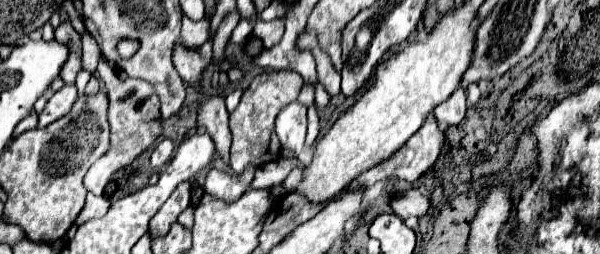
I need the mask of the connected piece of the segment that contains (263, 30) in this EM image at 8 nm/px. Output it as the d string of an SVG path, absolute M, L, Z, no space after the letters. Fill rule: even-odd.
M259 18L253 20L253 36L263 40L265 48L275 46L281 40L283 30L285 30L283 28L283 20L273 20L273 22L263 22Z

